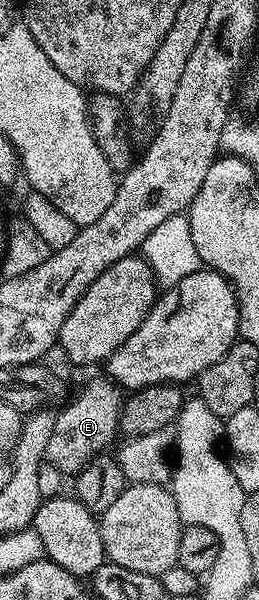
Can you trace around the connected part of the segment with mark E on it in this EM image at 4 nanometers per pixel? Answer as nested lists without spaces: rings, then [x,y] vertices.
[[[100,374],[96,380],[91,380],[79,396],[71,401],[68,399],[62,405],[63,409],[55,412],[53,422],[53,435],[49,438],[49,450],[45,457],[46,463],[57,466],[64,477],[74,478],[80,470],[97,455],[106,453],[111,443],[116,443],[115,436],[119,432],[119,419],[121,418],[124,403],[124,393],[118,384],[106,375]]]

